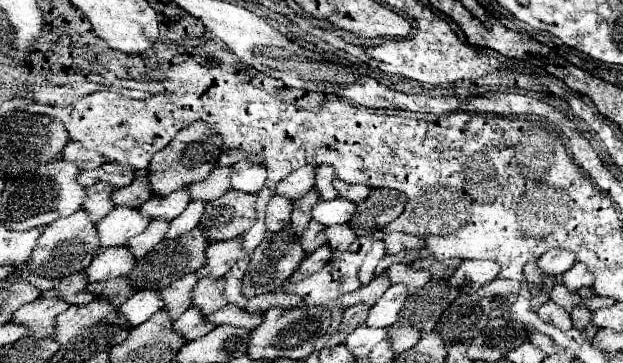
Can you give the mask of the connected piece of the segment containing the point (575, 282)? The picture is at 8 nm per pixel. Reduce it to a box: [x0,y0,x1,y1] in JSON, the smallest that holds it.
[562,263,594,291]

